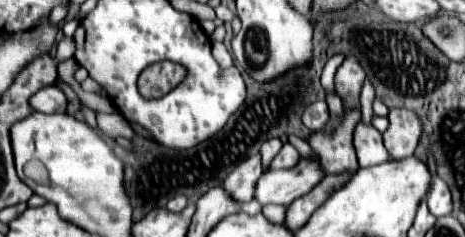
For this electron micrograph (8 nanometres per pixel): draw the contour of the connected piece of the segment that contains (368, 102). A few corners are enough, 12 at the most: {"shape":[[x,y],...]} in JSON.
{"shape":[[366,79],[360,89],[362,121],[372,119],[372,101],[376,97],[372,83]]}

